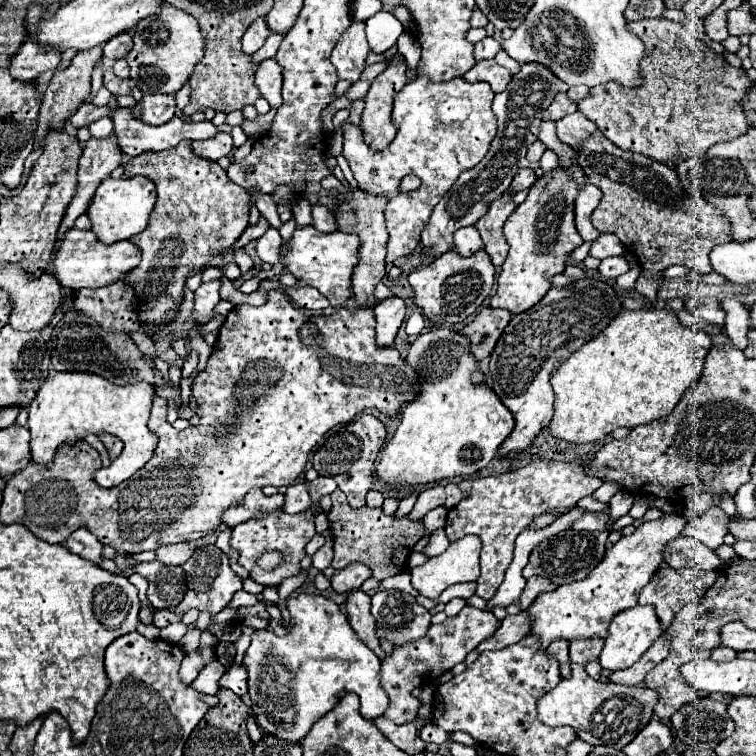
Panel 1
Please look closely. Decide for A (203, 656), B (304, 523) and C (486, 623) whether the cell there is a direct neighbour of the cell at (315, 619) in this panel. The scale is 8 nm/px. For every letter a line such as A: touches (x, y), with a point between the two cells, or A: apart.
A: apart
B: apart
C: touches (383, 688)

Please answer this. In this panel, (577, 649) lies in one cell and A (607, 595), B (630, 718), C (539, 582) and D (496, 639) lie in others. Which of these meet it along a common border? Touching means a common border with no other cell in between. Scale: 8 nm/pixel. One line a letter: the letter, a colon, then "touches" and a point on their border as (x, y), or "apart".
A: touches (587, 638)
B: touches (578, 663)
C: apart
D: apart

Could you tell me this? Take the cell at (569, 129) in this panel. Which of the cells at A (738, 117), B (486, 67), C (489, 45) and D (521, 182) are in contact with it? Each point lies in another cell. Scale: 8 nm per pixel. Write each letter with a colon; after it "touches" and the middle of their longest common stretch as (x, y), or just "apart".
A: touches (588, 118)
B: apart
C: apart
D: apart

